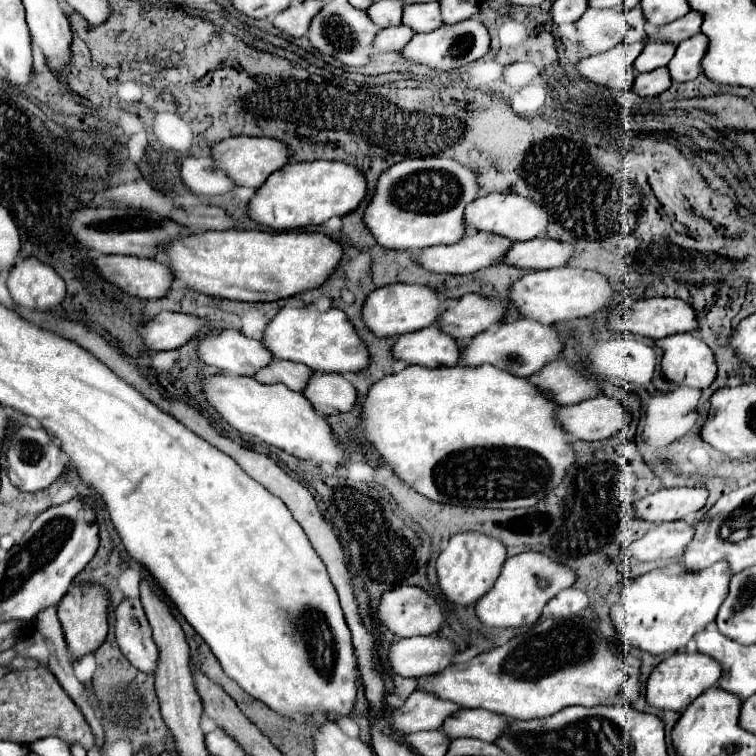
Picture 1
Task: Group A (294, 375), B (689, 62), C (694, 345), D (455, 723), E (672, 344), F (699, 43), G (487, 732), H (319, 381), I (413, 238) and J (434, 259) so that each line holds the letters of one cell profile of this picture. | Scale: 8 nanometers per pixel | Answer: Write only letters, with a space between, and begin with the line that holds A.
A
B F
C E
D G
H
I
J

